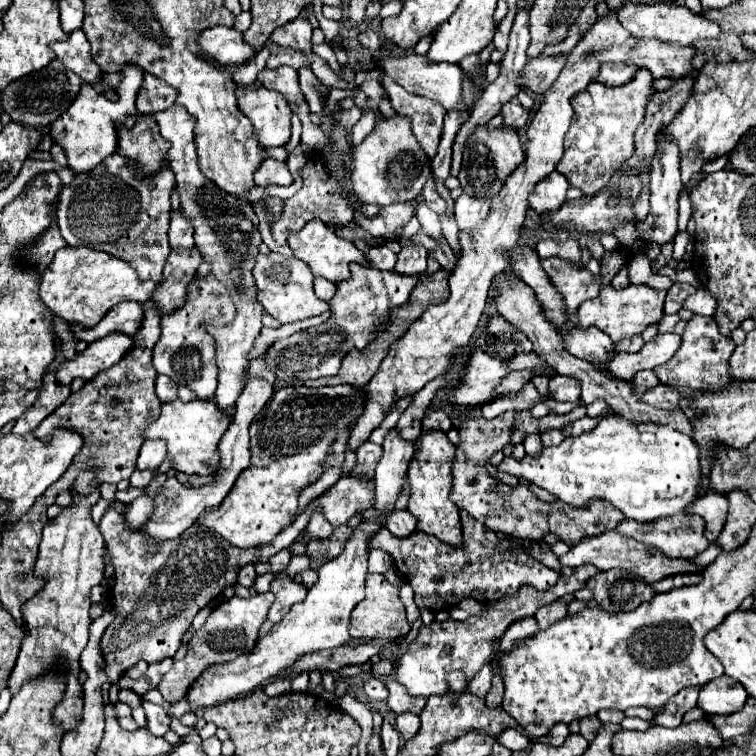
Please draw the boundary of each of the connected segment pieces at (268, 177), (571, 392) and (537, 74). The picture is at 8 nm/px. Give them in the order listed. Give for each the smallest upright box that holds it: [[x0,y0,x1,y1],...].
[[255,158,293,186],[549,376,579,402],[519,54,565,94]]

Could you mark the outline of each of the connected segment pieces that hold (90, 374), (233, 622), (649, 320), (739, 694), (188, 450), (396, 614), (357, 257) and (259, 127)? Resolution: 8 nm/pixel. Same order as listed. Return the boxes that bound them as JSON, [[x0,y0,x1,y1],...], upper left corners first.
[[55,332,133,386],[157,592,273,704],[579,286,665,342],[697,676,749,714],[145,398,231,476],[351,574,411,640],[287,220,371,282],[237,86,291,146]]

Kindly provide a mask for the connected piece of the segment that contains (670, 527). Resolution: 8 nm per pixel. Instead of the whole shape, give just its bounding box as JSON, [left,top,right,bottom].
[615,512,709,560]

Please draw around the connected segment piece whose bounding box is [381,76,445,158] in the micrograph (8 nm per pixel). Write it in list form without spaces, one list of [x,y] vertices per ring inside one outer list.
[[[383,76],[381,82],[387,90],[387,96],[389,96],[395,112],[399,112],[403,116],[411,116],[413,132],[415,132],[419,144],[423,146],[427,156],[433,158],[437,154],[437,144],[439,144],[441,132],[443,132],[443,118],[445,118],[443,106],[439,106],[437,102],[433,102],[429,98],[409,94],[405,88],[395,84],[389,76]]]

